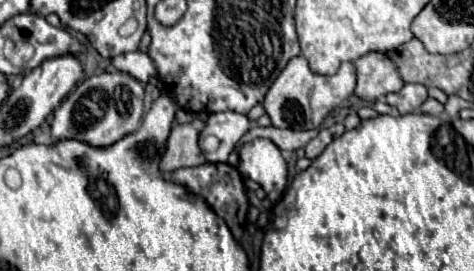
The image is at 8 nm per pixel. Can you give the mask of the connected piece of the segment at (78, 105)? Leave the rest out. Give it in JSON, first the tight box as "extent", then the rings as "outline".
{"extent":[52,71,144,147],"outline":[[[104,71],[76,85],[52,115],[52,141],[80,139],[94,147],[112,145],[124,135],[136,131],[142,121],[144,89],[140,81],[124,71]]]}

